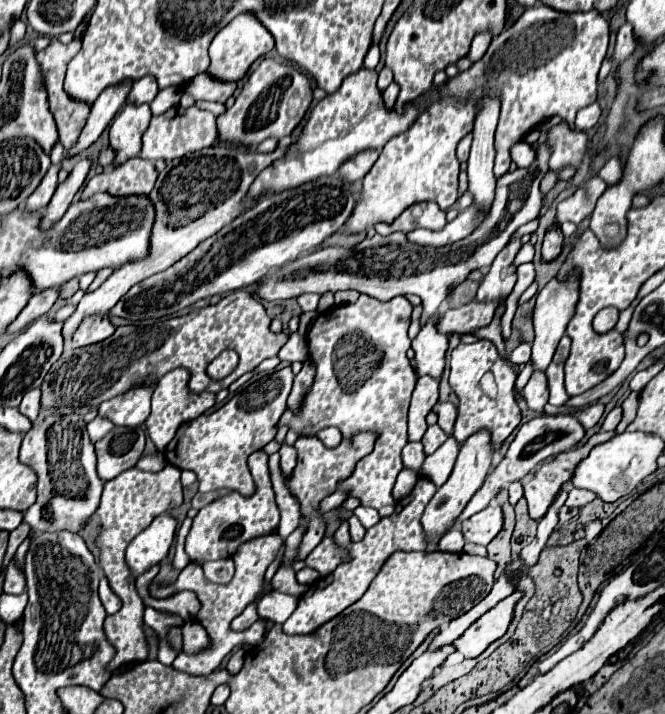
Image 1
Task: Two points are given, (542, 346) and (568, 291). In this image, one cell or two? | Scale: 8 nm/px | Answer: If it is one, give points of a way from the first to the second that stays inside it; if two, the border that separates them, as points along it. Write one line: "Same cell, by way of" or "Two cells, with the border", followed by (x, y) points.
Same cell, by way of (546, 346)

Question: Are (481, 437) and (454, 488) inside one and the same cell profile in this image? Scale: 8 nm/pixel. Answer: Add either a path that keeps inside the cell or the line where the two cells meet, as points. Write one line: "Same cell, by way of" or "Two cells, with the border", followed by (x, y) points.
Same cell, by way of (458, 479)

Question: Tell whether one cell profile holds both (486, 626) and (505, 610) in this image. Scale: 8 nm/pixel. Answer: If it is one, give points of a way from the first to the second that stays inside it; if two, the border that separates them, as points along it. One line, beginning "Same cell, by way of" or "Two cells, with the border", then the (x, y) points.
Same cell, by way of (496, 620)

